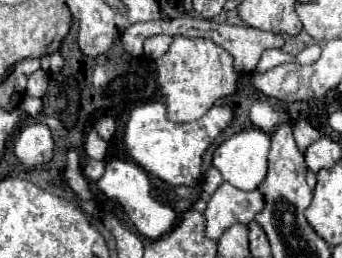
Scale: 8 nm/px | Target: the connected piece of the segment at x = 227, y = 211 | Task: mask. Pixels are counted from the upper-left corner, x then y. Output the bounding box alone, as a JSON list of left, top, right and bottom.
[203,182,263,240]

